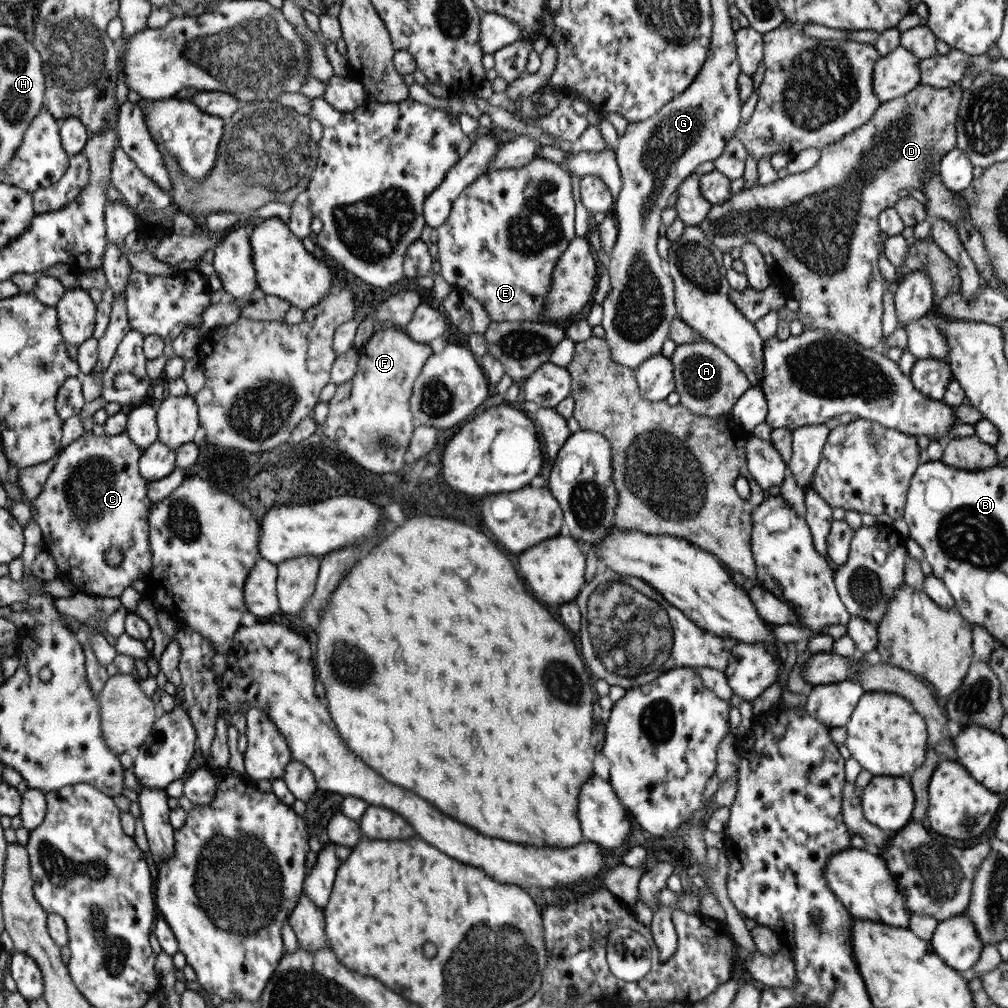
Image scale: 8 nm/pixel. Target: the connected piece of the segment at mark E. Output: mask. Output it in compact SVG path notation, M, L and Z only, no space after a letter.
M542 158L530 161L520 168L487 171L468 184L452 201L452 208L443 224L435 227L437 233L437 258L434 261L438 275L450 286L466 290L485 309L489 320L493 322L515 322L542 319L542 308L550 291L552 270L557 259L575 237L573 228L573 196L571 195L571 177L563 172L561 166Z

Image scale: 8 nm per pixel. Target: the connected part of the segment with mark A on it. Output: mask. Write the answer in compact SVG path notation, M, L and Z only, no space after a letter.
M703 337L676 345L670 361L678 404L696 415L715 418L729 414L735 401L750 387L741 369L720 348Z

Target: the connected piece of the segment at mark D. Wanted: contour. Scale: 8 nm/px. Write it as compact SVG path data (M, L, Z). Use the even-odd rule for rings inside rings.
M919 84L912 88L904 96L881 103L875 113L865 122L860 128L845 134L840 140L829 144L820 150L820 157L817 163L809 170L803 173L788 175L782 180L775 180L773 184L765 186L756 186L749 189L743 189L738 193L732 194L725 202L718 205L711 205L709 212L705 218L698 224L701 232L705 235L707 241L713 244L721 251L721 253L728 253L732 248L743 247L745 243L751 243L759 249L759 253L763 257L768 271L768 277L771 284L782 289L788 297L797 302L799 307L799 320L802 324L803 330L830 330L830 332L838 332L863 348L877 348L879 342L882 340L882 294L884 291L884 280L877 268L877 258L879 253L884 251L884 243L879 240L878 236L880 230L876 223L878 212L884 208L892 207L898 200L897 192L906 188L916 188L920 190L923 185L923 178L929 172L935 172L942 156L949 150L955 149L955 142L957 142L957 116L959 116L959 100L961 100L962 89L958 84L948 86L947 88L933 88L925 84Z

